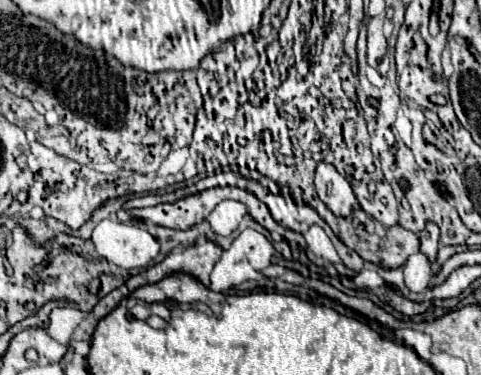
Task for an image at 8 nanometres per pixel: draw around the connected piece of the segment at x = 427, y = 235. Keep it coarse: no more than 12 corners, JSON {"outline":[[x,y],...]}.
{"outline":[[426,225],[418,235],[420,251],[436,261],[440,247],[438,225]]}

